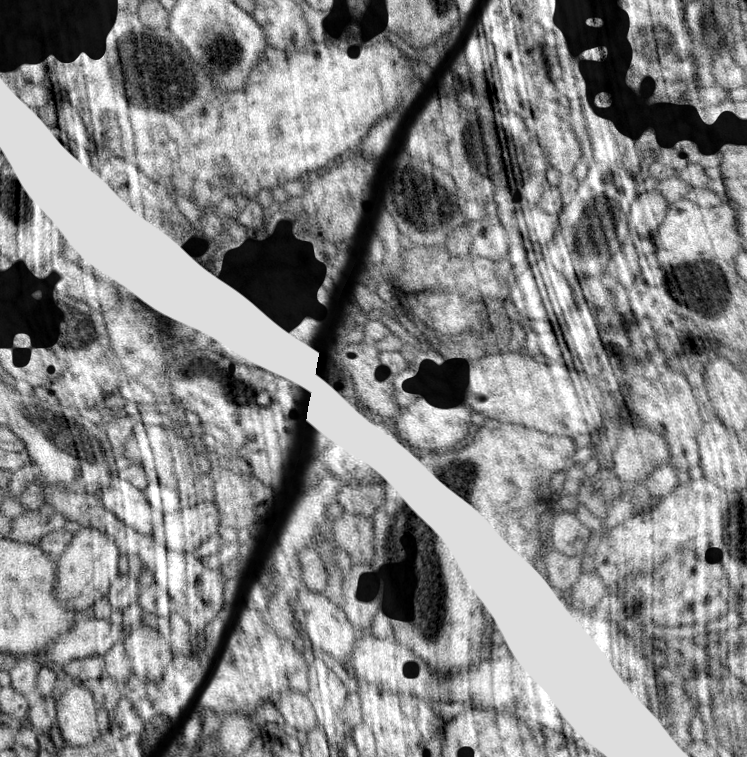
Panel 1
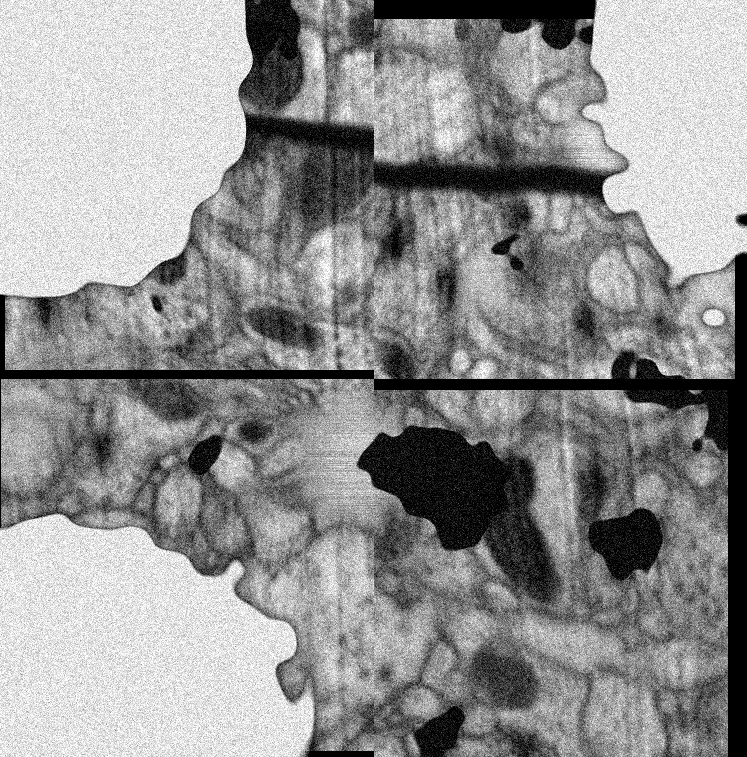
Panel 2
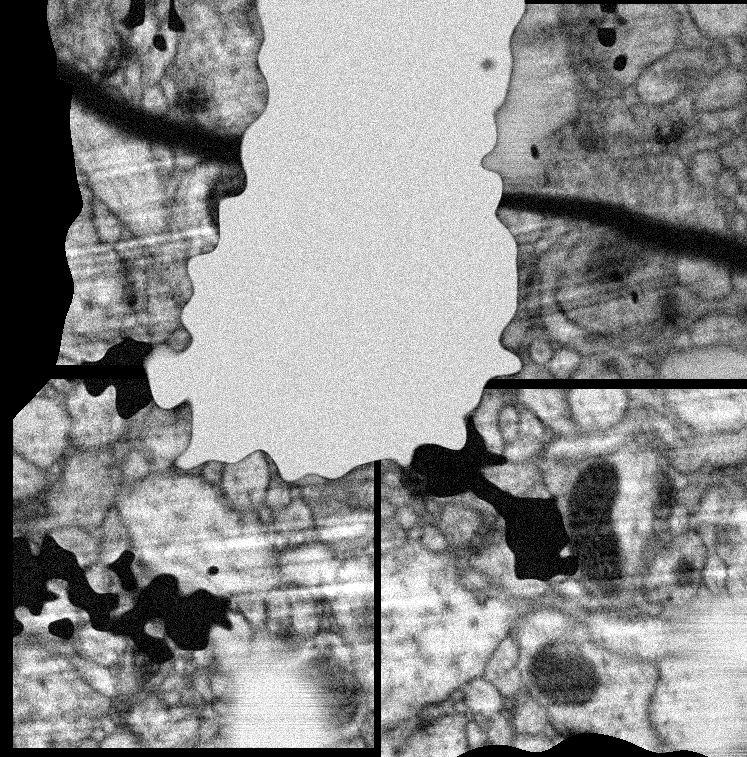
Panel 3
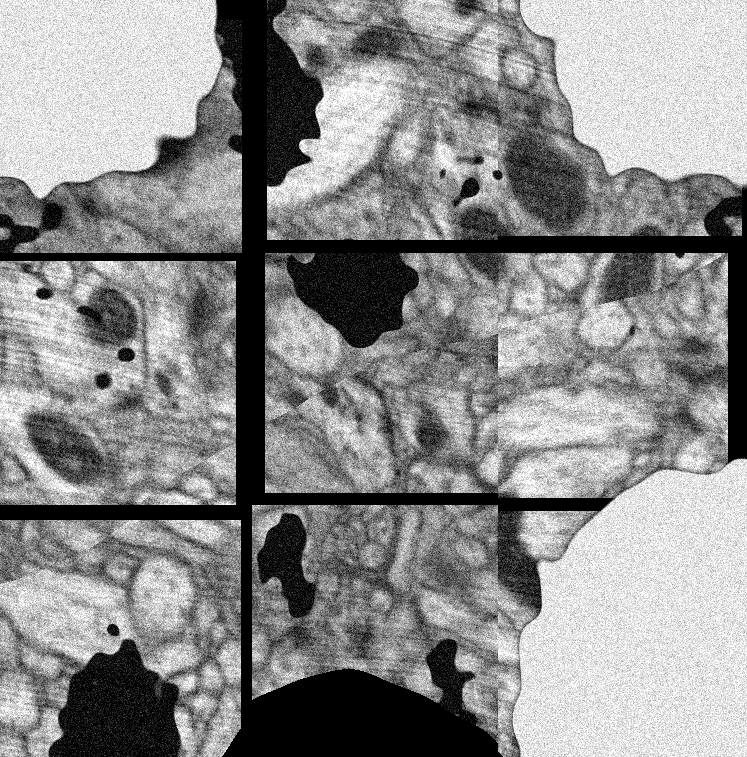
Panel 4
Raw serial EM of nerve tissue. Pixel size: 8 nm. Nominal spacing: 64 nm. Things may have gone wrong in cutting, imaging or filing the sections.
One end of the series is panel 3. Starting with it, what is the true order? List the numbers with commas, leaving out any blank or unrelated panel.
3, 2, 1, 4

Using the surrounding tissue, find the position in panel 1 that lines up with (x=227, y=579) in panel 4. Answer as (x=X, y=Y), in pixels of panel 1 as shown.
(x=147, y=561)

